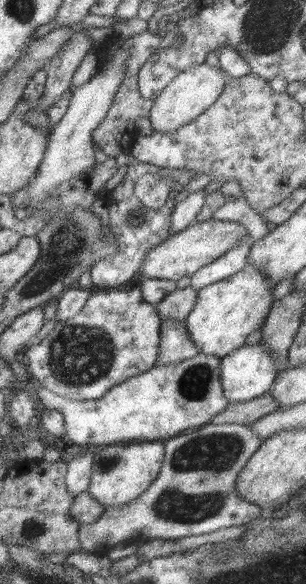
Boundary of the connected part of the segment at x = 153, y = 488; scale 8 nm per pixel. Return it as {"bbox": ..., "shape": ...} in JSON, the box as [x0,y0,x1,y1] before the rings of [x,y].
{"bbox":[77,422,264,555],"shape":[[[209,422],[163,442],[162,466],[153,483],[133,501],[121,507],[107,507],[93,523],[80,524],[77,551],[103,555],[121,541],[178,540],[221,527],[244,525],[264,513],[254,503],[239,499],[235,491],[237,474],[261,443],[250,427]]]}

